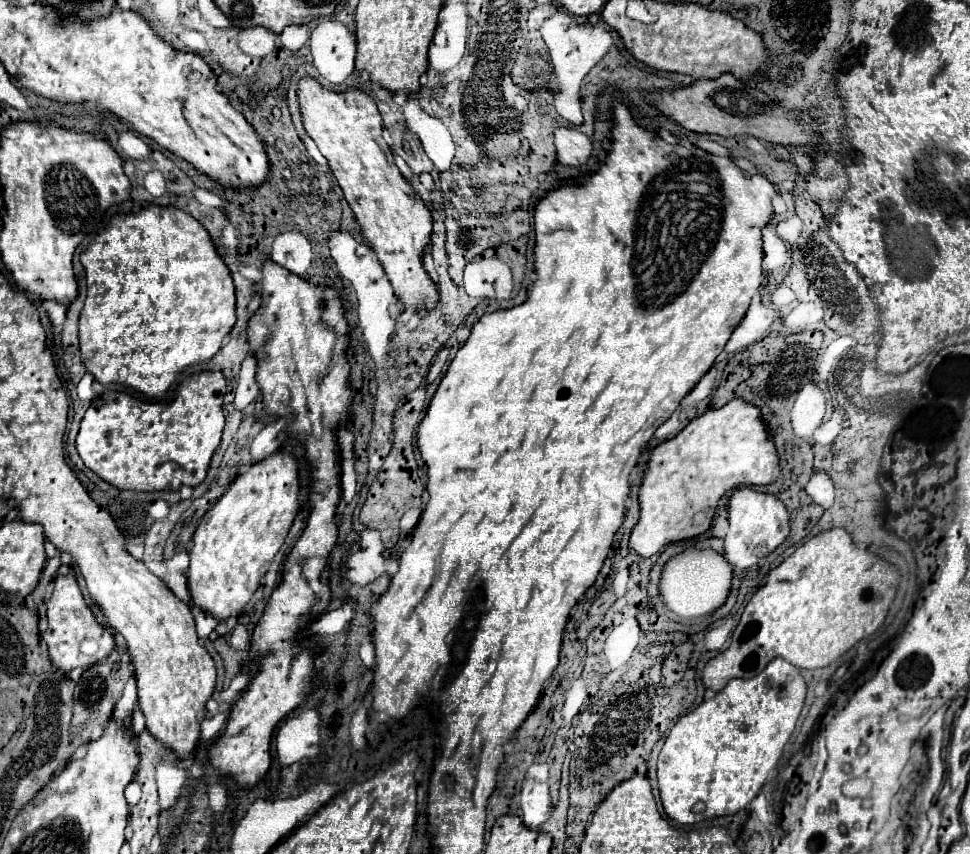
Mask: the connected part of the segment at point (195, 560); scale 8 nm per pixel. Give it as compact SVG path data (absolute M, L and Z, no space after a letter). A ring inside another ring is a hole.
M274 452L272 456L254 464L246 474L236 478L226 490L226 494L204 514L192 538L190 568L186 572L188 590L196 608L214 616L218 622L228 620L236 612L244 612L246 604L260 588L264 574L268 572L274 556L278 554L290 532L290 526L298 512L298 490L300 488L296 460L290 454Z

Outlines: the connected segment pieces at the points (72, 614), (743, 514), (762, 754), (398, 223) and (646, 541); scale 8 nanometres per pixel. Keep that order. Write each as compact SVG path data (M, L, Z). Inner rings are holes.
M74 574L68 576L56 576L54 580L54 590L50 596L50 604L48 604L48 630L42 634L42 640L48 644L48 654L50 654L50 662L64 670L70 672L78 666L92 666L102 662L106 656L110 656L110 652L114 650L114 638L112 634L100 626L96 622L96 618L92 616L90 608L86 606L78 582L74 578Z
M754 488L734 490L728 504L730 530L724 538L724 558L736 570L746 570L770 556L790 534L790 516L786 506L772 494L758 492Z
M774 658L766 670L750 680L734 678L716 692L712 700L704 700L692 712L684 714L670 730L658 756L658 788L664 812L678 824L696 824L706 818L736 814L762 790L768 774L776 768L784 744L790 740L800 710L806 700L806 682L794 664Z
M314 78L300 80L298 98L304 128L328 160L330 170L356 216L362 240L376 252L396 298L404 308L414 308L414 312L420 314L426 310L428 300L436 304L440 298L438 288L422 262L430 242L432 216L398 172L392 150L382 138L382 116L374 100L358 88L348 88L344 94L330 92Z
M734 398L722 408L712 408L706 414L694 418L680 434L652 450L640 486L640 520L630 534L630 550L640 556L654 556L672 542L704 534L712 526L718 502L728 490L738 486L766 486L778 480L778 476L780 458L774 440L766 430L760 408L742 398Z

